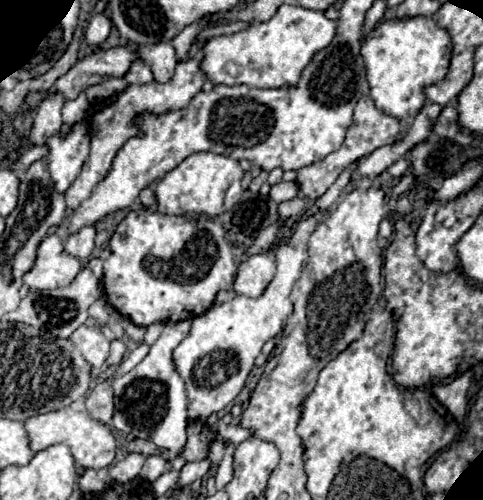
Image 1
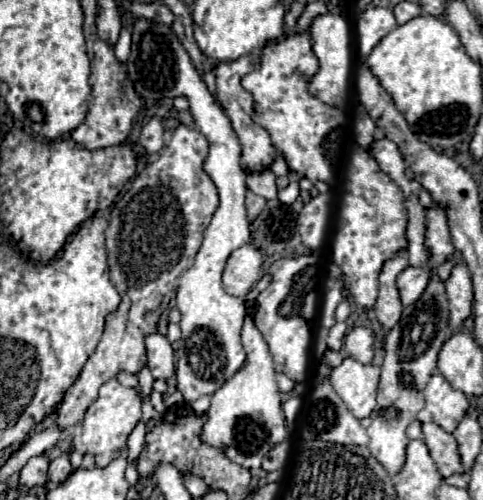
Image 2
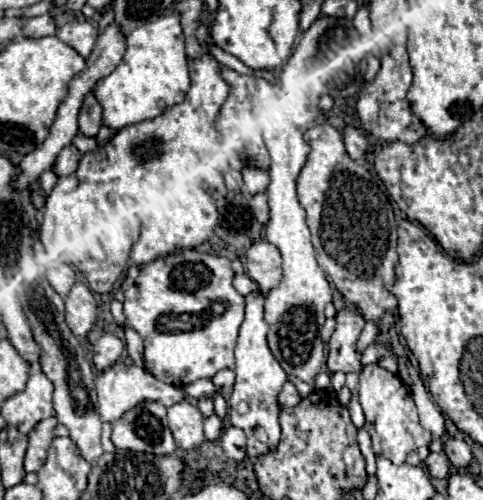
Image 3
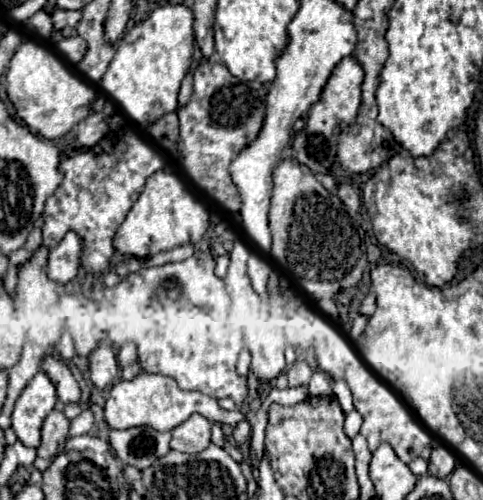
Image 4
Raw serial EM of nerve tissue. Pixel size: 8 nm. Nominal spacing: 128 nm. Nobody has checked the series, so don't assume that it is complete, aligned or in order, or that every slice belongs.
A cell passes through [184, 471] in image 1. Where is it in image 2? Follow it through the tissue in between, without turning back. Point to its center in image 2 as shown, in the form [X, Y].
[176, 497]

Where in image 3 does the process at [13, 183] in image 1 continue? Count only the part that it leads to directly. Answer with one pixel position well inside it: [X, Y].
[5, 375]

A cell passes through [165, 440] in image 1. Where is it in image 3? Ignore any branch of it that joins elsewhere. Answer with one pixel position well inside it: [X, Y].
[253, 405]

